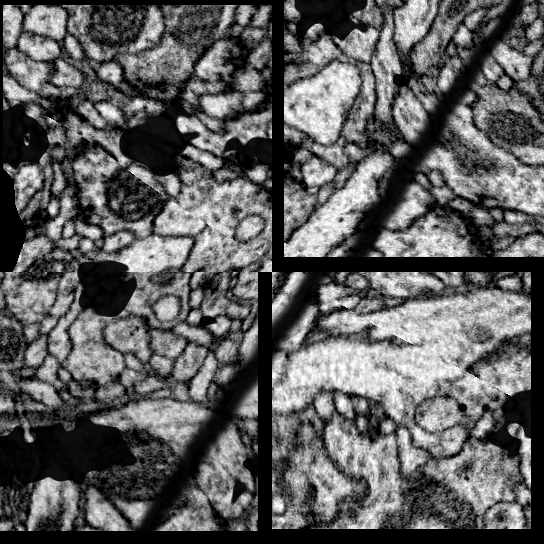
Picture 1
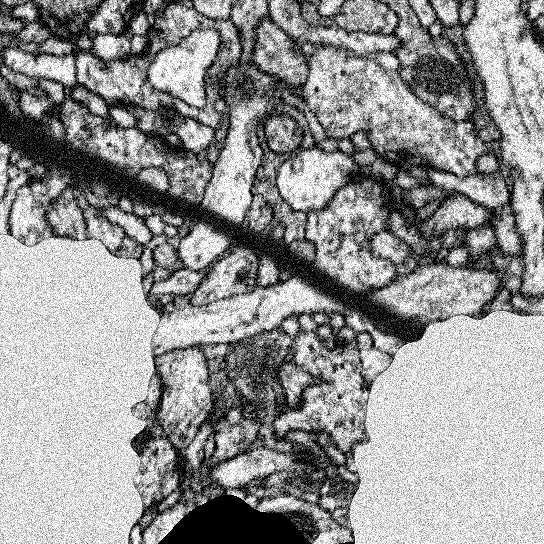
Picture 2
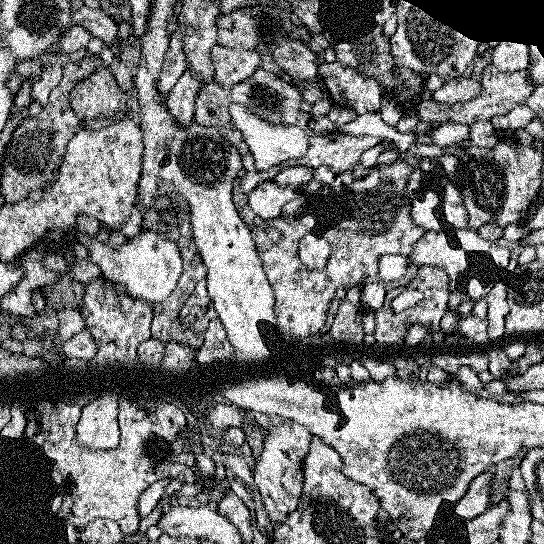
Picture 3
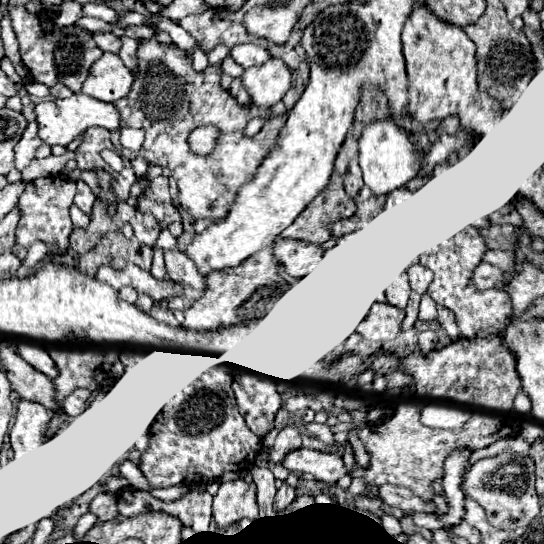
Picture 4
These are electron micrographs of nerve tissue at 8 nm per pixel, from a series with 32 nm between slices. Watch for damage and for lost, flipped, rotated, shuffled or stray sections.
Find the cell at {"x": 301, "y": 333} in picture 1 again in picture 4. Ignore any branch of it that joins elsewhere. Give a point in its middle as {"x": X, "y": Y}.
{"x": 303, "y": 257}

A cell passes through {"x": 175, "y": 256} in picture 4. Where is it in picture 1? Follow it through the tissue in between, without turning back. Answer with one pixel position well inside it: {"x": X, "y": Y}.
{"x": 227, "y": 353}

